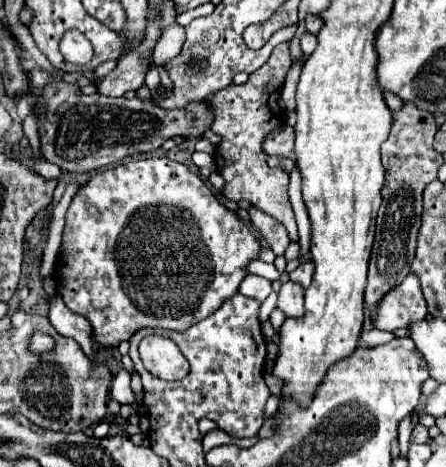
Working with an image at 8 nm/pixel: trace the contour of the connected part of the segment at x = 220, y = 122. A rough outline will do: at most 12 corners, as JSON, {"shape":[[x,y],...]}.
{"shape":[[290,43],[214,99],[210,129],[222,195],[298,229],[288,175],[264,139],[284,123],[278,97]]}

